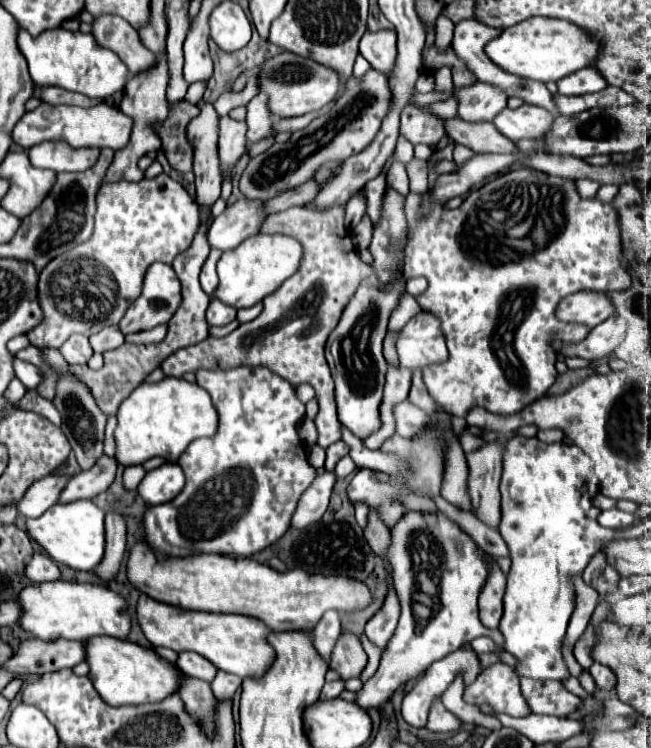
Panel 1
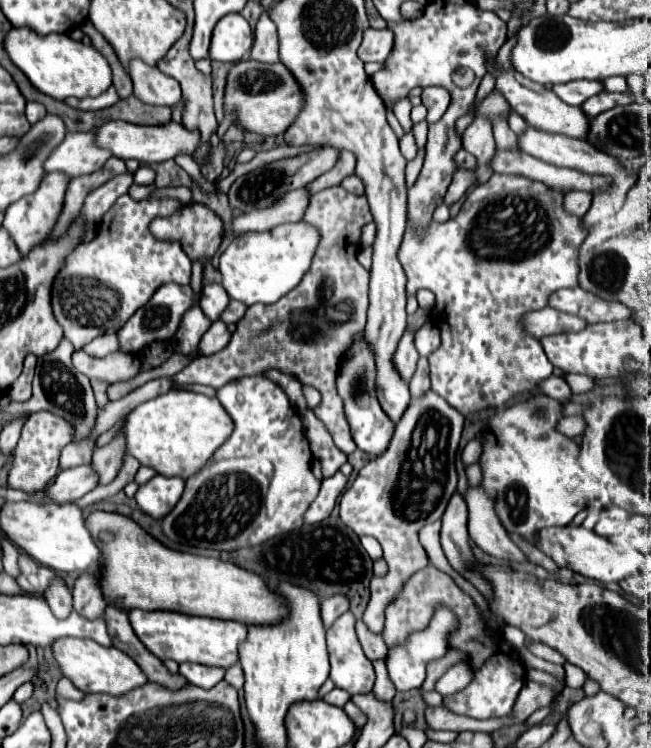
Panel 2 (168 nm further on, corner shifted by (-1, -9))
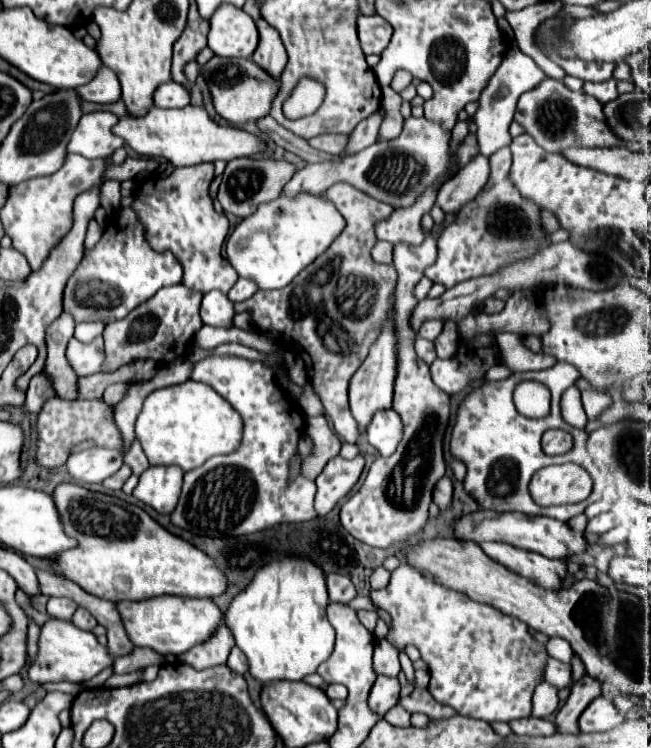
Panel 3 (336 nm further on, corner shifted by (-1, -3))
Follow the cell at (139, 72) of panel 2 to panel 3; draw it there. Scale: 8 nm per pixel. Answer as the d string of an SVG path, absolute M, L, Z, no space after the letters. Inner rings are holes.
M163 84L155 92L155 106L159 108L185 108L191 102L189 92L181 84Z

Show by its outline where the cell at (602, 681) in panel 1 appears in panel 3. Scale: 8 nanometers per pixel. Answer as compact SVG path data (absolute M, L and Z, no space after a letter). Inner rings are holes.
M597 696L579 716L581 732L607 732L621 724L625 718L605 696Z

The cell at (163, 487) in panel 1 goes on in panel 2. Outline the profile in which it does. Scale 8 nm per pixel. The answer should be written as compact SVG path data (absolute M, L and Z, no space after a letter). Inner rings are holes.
M157 474L137 490L135 500L145 514L153 518L163 518L179 502L183 486L185 486L183 478L169 478Z

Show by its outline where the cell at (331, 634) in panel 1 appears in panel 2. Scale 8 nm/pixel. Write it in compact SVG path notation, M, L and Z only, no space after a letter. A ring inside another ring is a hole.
M337 594L337 596L321 600L321 618L323 618L325 628L329 628L343 612L347 612L347 598L345 596Z

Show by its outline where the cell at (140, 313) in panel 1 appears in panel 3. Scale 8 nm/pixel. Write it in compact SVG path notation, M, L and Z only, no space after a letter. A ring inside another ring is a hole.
M177 284L159 290L153 298L135 308L119 322L105 326L105 362L103 372L115 372L117 368L135 360L155 360L161 364L187 356L195 332L203 326L199 318L199 292L191 292L187 286Z

